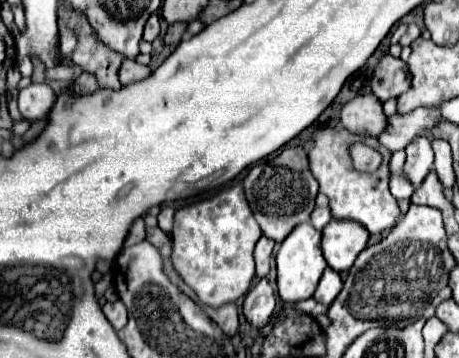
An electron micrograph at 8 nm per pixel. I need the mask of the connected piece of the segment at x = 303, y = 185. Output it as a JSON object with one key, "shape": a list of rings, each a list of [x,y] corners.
{"shape":[[[302,145],[284,147],[280,155],[272,159],[264,159],[250,167],[244,177],[244,191],[250,203],[250,209],[268,239],[282,243],[286,235],[300,223],[310,221],[310,213],[314,211],[314,201],[318,193],[318,183],[308,167],[308,155]]]}

